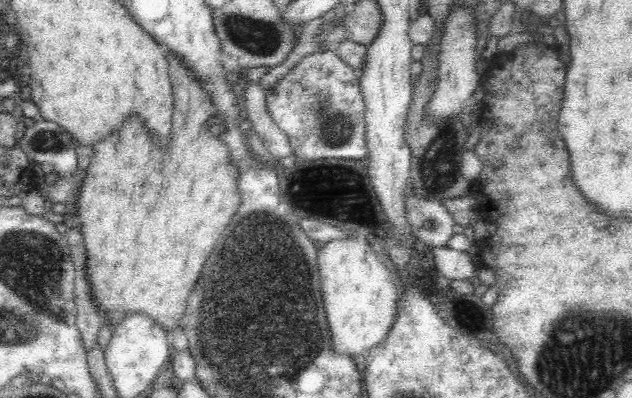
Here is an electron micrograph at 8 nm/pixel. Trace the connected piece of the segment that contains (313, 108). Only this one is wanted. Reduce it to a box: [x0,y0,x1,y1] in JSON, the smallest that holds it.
[265,50,367,162]

